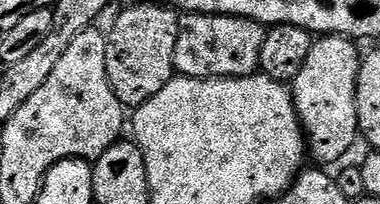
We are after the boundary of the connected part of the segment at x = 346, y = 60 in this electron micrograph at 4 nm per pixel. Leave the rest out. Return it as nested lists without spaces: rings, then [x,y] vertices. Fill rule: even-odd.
[[[321,35],[316,38],[307,55],[307,63],[299,71],[299,75],[293,78],[291,82],[291,92],[293,102],[297,108],[297,118],[301,121],[301,128],[307,142],[307,153],[310,158],[313,157],[318,166],[329,167],[344,162],[349,152],[353,149],[357,137],[359,141],[359,130],[357,127],[357,76],[363,57],[352,40],[347,37],[335,37],[332,35]]]

